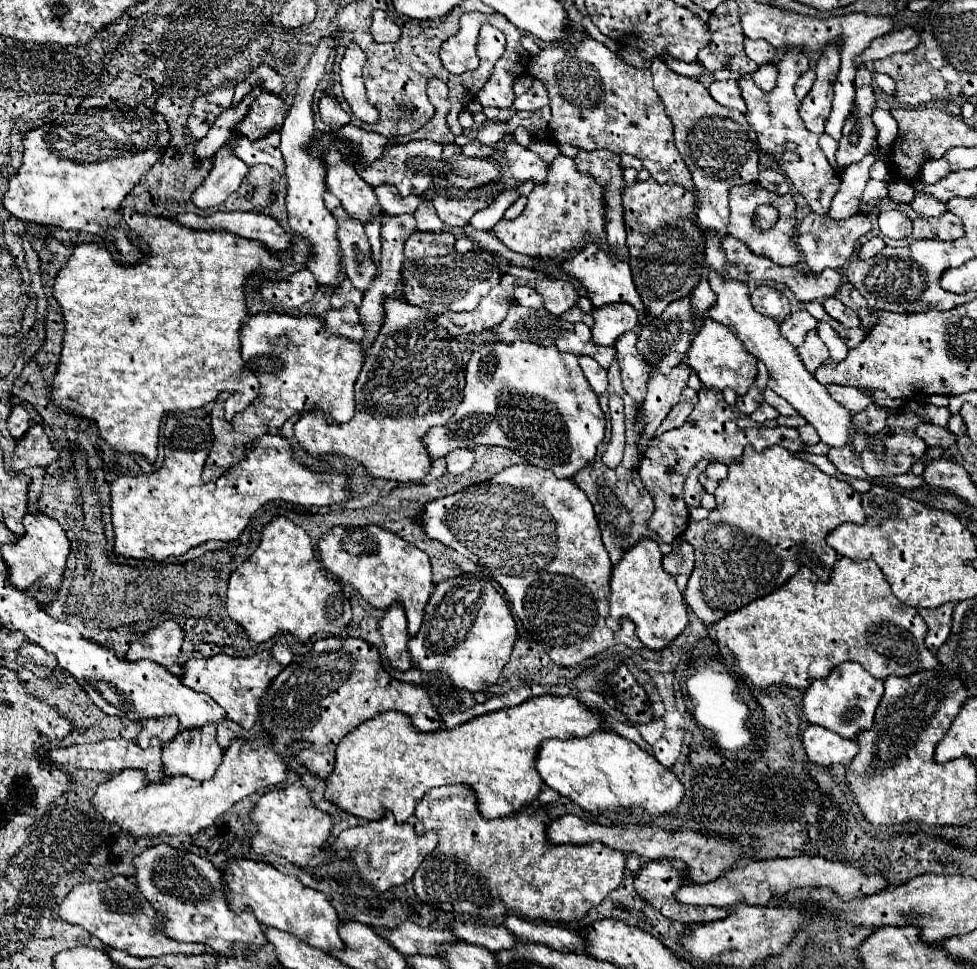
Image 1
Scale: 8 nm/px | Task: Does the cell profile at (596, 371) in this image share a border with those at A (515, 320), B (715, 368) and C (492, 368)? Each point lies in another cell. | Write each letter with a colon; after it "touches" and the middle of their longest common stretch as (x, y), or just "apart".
A: touches (595, 360)
B: apart
C: touches (585, 377)

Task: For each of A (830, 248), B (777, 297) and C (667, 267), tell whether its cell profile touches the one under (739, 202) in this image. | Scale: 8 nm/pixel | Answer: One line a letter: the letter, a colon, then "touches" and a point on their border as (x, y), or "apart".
A: touches (796, 244)
B: apart
C: apart

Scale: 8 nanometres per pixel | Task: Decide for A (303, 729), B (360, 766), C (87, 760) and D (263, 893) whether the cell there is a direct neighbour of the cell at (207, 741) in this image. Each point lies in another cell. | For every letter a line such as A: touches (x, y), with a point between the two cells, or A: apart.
A: apart
B: apart
C: touches (160, 763)
D: apart

